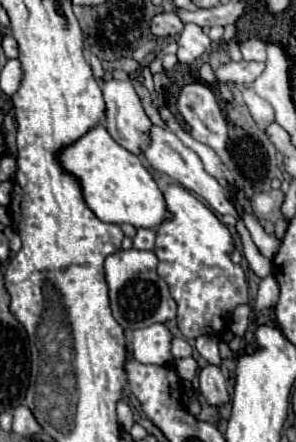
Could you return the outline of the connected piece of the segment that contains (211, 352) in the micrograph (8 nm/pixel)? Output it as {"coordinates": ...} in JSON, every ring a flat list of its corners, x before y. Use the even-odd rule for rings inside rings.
{"coordinates":[[200,335,194,341,194,349,212,365,220,365,220,355,218,355,218,339,216,335]]}

